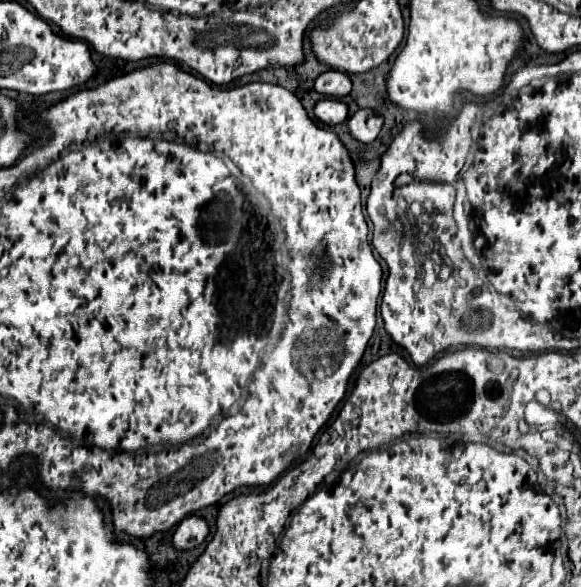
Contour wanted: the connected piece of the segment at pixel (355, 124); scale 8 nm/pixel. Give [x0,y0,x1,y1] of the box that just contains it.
[348,108,382,144]

